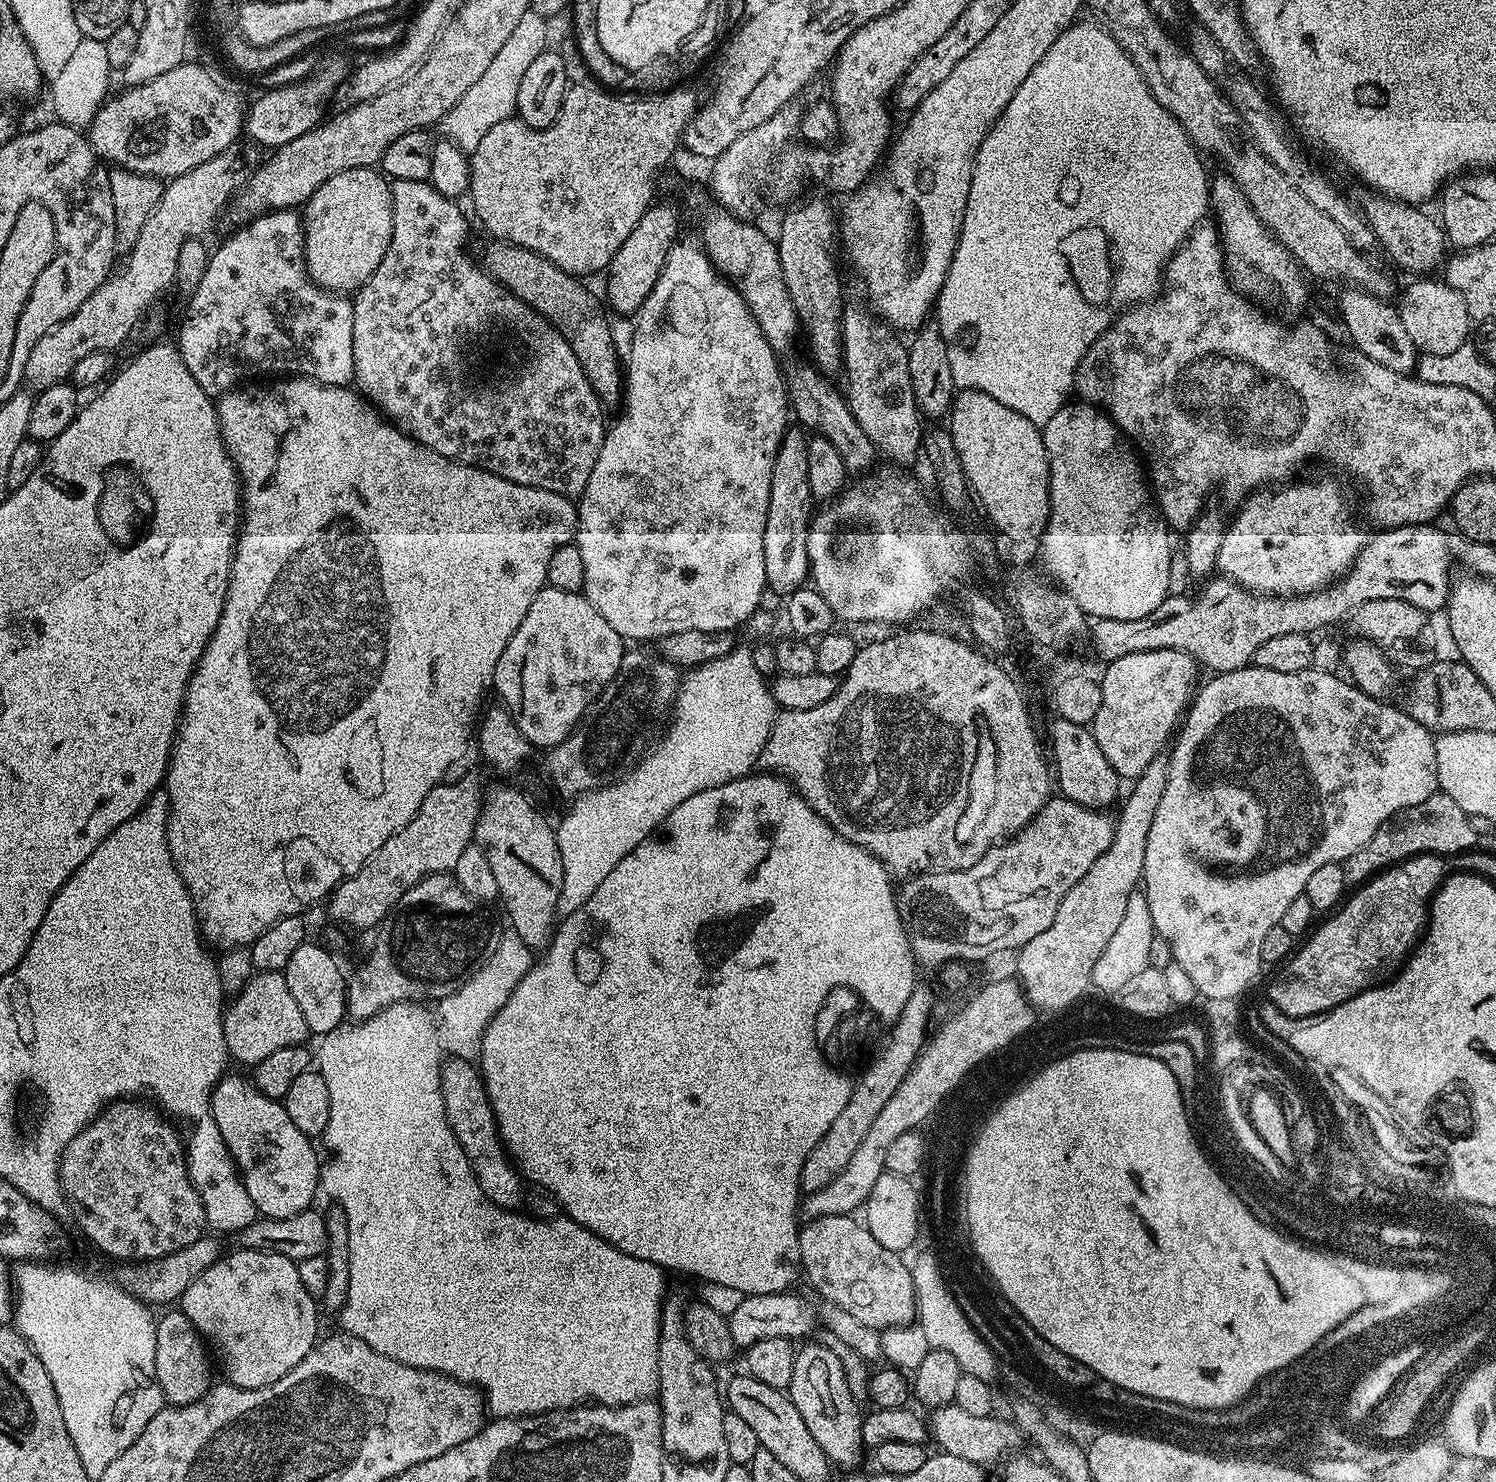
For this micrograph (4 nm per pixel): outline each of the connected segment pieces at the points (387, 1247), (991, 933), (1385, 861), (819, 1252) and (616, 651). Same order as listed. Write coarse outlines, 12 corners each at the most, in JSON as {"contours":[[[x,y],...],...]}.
{"contours":[[[532,968],[319,1041],[347,1335],[493,1417],[649,1399],[665,1269],[442,1106]],[[1056,794],[961,872],[905,879],[917,965],[1019,950],[1114,838]],[[1438,790],[1343,861],[1360,886],[1412,856],[1455,856],[1478,835]],[[855,1215],[800,1228],[803,1275],[877,1330],[917,1319],[912,1270]],[[545,586],[492,675],[533,749],[618,674],[624,637]]]}

